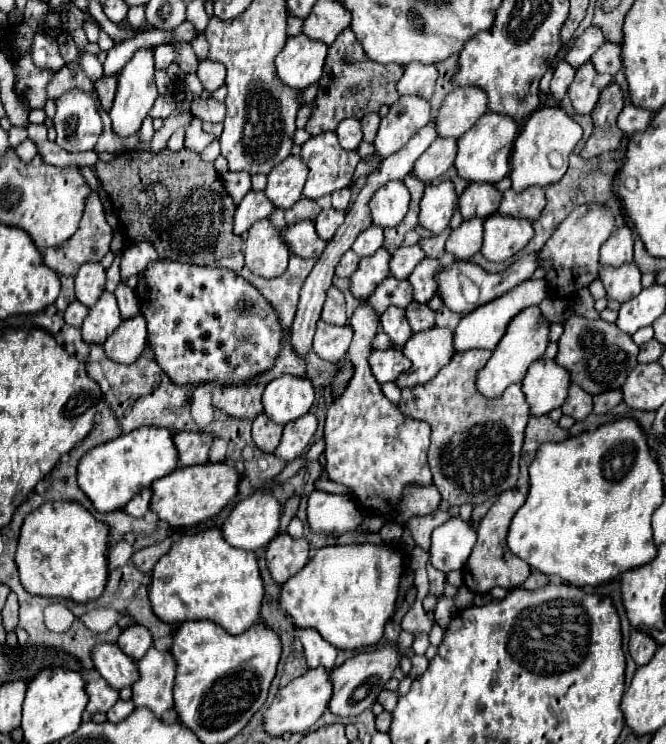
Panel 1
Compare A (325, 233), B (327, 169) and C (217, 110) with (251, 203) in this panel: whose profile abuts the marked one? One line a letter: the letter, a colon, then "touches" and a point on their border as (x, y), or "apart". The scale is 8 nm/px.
A: apart
B: apart
C: apart

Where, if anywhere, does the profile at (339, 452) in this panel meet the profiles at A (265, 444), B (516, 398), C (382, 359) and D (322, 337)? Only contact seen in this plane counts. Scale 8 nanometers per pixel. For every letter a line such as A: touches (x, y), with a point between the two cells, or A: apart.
A: apart
B: touches (430, 438)
C: touches (370, 368)
D: touches (351, 340)

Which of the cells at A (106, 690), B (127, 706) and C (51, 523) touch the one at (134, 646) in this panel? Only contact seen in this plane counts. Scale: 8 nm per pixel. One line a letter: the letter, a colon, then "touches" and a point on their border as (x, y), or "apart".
A: apart
B: apart
C: apart

